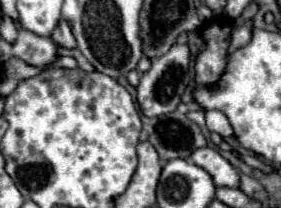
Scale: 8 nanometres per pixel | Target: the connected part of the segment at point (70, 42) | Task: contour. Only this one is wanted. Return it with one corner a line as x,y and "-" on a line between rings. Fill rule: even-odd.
60,20
60,24
54,28
52,32
52,40
60,46
66,46
66,48
74,48
76,46
76,40
68,28
68,22
66,20

